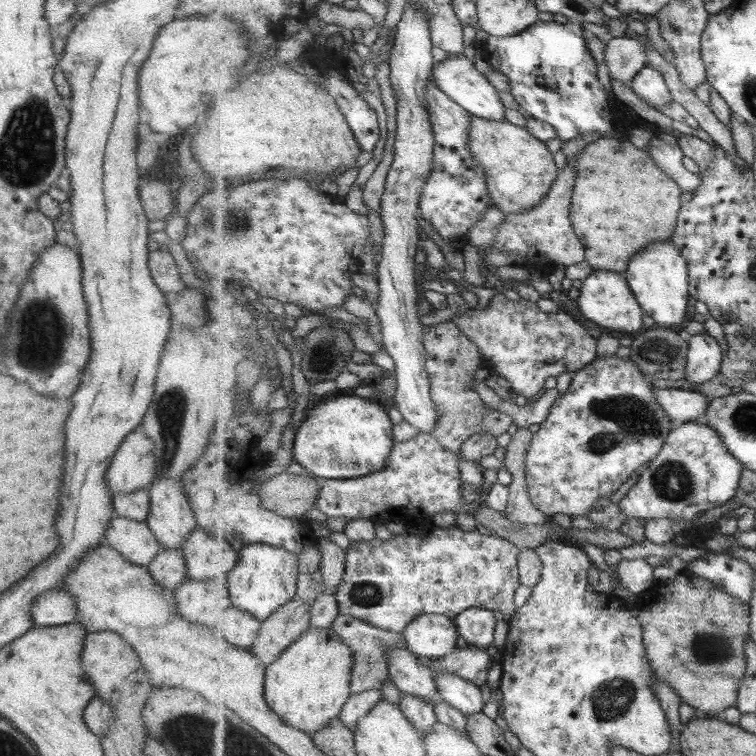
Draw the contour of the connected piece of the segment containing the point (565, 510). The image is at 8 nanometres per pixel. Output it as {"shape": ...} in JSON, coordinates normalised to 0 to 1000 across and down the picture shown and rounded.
{"shape":[[[808,471],[808,474],[790,472],[782,481],[776,481],[774,487],[759,495],[753,513],[734,532],[729,549],[718,562],[713,563],[714,567],[706,574],[704,587],[700,590],[696,610],[697,639],[700,656],[708,672],[726,683],[730,680],[750,680],[754,684],[776,681],[790,665],[798,664],[798,660],[803,660],[808,653],[816,651],[837,630],[843,619],[851,616],[854,611],[862,611],[874,599],[882,579],[894,562],[881,548],[881,542],[872,536],[869,521],[866,521],[869,513],[862,512],[860,504],[860,499],[848,489],[845,481],[840,481],[840,478],[833,474],[817,474],[816,471]]]}

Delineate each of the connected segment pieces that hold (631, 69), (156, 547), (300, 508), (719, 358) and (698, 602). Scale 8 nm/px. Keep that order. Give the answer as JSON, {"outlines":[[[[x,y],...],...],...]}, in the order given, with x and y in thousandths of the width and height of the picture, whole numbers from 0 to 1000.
{"outlines":[[[[811,49],[798,70],[806,99],[821,111],[833,112],[840,101],[857,89],[853,61],[835,49]]],[[[151,680],[144,687],[142,700],[139,700],[139,722],[151,725],[157,733],[181,749],[193,750],[200,739],[213,728],[213,722],[208,718],[205,709],[192,690],[181,690],[181,688],[171,688]]],[[[372,626],[345,642],[347,668],[366,680],[386,688],[403,685],[403,677],[418,665],[426,646],[426,638],[411,630]]],[[[938,439],[919,442],[911,451],[909,504],[927,511],[929,505],[938,505],[951,497],[959,466],[956,458]]],[[[922,761],[869,769],[843,790],[839,806],[849,821],[852,851],[866,892],[885,903],[885,907],[899,919],[902,929],[918,939],[929,939],[938,947],[954,948],[962,937],[972,935],[978,910],[988,892],[987,854],[988,847],[995,844],[993,800],[946,776],[943,769]]]]}

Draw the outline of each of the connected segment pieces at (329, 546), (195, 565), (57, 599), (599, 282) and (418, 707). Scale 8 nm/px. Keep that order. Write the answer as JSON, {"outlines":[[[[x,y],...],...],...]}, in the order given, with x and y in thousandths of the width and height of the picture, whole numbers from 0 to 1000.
{"outlines":[[[[433,710],[422,712],[418,721],[427,730],[426,751],[426,782],[433,786],[444,786],[448,772],[454,770],[458,755],[459,731],[446,720],[440,720]]],[[[259,697],[239,724],[250,767],[298,766],[313,749],[317,731],[300,714],[286,714]]],[[[82,776],[52,784],[41,798],[41,820],[56,829],[101,823],[99,811],[99,794]]],[[[806,357],[783,358],[772,370],[771,381],[763,394],[767,413],[783,426],[795,433],[827,439],[839,444],[845,440],[851,430],[851,407],[845,402],[837,384],[828,369],[816,360]]],[[[529,918],[528,937],[537,944],[558,975],[573,968],[573,960],[578,958],[578,946],[574,937],[575,931],[546,921],[546,918]]]]}

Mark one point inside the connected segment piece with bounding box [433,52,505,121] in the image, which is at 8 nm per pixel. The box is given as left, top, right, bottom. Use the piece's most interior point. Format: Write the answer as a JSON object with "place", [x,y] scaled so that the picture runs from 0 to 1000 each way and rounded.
{"place":[604,101]}

